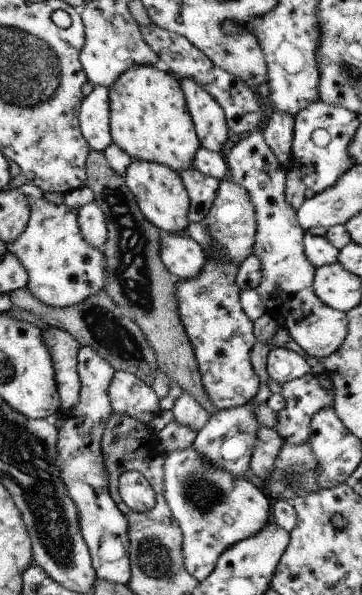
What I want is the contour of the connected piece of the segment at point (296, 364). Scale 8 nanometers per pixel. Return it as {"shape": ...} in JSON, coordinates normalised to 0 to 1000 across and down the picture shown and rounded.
{"shape":[[[757,583],[738,598],[738,627],[768,645],[862,629],[851,605],[801,585]]]}

